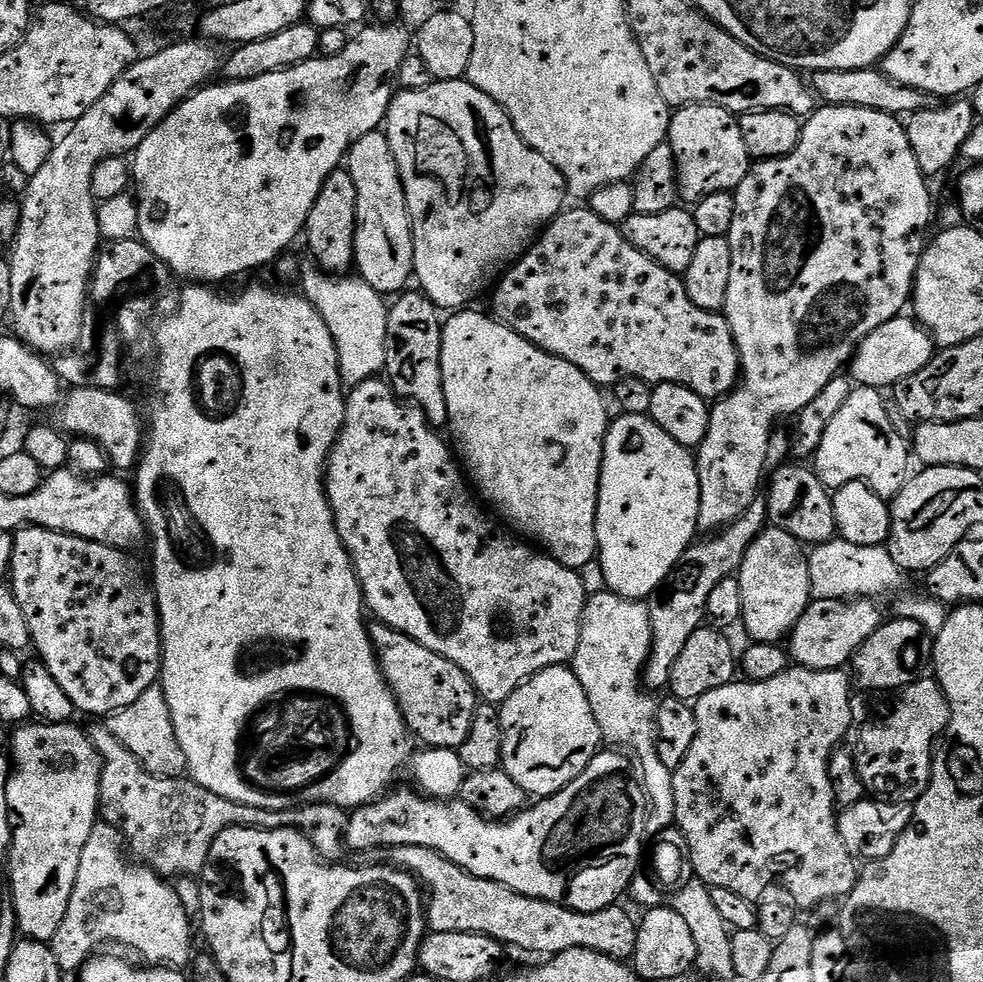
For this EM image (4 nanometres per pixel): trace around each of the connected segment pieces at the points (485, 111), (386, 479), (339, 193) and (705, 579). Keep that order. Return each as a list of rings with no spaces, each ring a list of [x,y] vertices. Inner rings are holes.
[[[433,82],[427,88],[409,88],[400,90],[393,95],[392,103],[388,106],[388,115],[386,117],[386,135],[390,142],[390,150],[394,154],[394,162],[398,162],[400,171],[400,181],[404,183],[404,193],[406,194],[406,206],[410,214],[412,223],[412,237],[414,238],[414,280],[419,291],[423,292],[437,309],[460,310],[468,304],[484,287],[489,287],[488,280],[495,281],[504,275],[535,241],[538,230],[543,229],[552,221],[555,216],[560,215],[565,207],[564,196],[566,197],[566,185],[562,174],[538,150],[534,150],[514,130],[510,118],[482,90],[473,88],[471,84],[464,82],[459,86],[449,86],[444,82]]]
[[[373,378],[355,385],[347,393],[344,402],[344,427],[340,429],[336,445],[328,453],[328,463],[324,469],[324,492],[328,496],[328,504],[332,508],[332,517],[336,523],[338,538],[342,538],[344,549],[348,552],[348,557],[352,559],[352,568],[356,571],[356,577],[360,583],[360,593],[364,595],[367,611],[371,615],[373,612],[379,623],[414,638],[414,642],[426,646],[426,650],[434,650],[434,654],[442,654],[442,658],[457,664],[468,675],[468,680],[475,688],[477,697],[485,704],[499,706],[534,674],[547,668],[567,665],[571,661],[572,655],[578,650],[580,619],[586,603],[584,580],[580,577],[583,575],[575,568],[562,567],[553,556],[547,555],[519,539],[516,541],[511,540],[508,536],[503,536],[488,521],[487,514],[476,505],[477,497],[474,495],[473,489],[466,483],[465,473],[462,471],[449,441],[445,437],[444,441],[440,435],[441,433],[428,423],[420,408],[402,402],[383,379]]]
[[[337,170],[326,178],[318,198],[304,223],[303,239],[308,239],[311,259],[329,274],[344,274],[354,264],[352,243],[356,233],[356,191],[347,170]]]
[[[758,498],[733,524],[686,549],[676,569],[647,601],[652,631],[652,652],[644,664],[642,684],[649,693],[665,691],[668,688],[670,670],[674,670],[678,654],[682,654],[690,634],[694,634],[694,630],[698,630],[705,623],[706,598],[710,598],[710,593],[714,591],[714,586],[718,586],[718,582],[735,577],[739,573],[746,550],[768,523],[768,505],[763,499]]]

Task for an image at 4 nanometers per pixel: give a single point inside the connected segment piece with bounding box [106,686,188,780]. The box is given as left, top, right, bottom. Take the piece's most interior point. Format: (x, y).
(146, 728)

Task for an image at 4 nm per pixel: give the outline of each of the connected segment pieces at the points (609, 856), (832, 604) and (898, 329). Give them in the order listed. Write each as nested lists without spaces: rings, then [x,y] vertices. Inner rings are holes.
[[[607,750],[597,752],[596,757],[586,766],[586,770],[582,770],[582,774],[578,774],[578,778],[574,778],[574,782],[570,782],[562,791],[556,792],[552,796],[537,799],[531,806],[525,807],[524,811],[503,820],[485,818],[480,813],[475,812],[470,806],[463,804],[459,798],[429,798],[419,791],[413,790],[411,792],[408,788],[400,788],[397,792],[395,790],[389,791],[381,796],[379,800],[373,800],[371,804],[355,809],[348,816],[348,828],[344,832],[345,845],[356,854],[367,853],[369,851],[367,848],[376,848],[375,850],[419,850],[432,848],[438,854],[445,856],[450,862],[457,864],[459,868],[465,868],[470,874],[474,874],[478,878],[486,878],[487,880],[498,882],[502,886],[506,886],[523,896],[561,904],[564,908],[569,908],[575,912],[597,912],[603,908],[613,907],[619,901],[616,899],[623,892],[625,895],[631,889],[632,881],[636,879],[641,871],[640,851],[644,848],[644,831],[647,833],[650,828],[650,805],[647,796],[644,794],[643,783],[641,783],[637,773],[634,771],[633,761],[623,751],[608,751],[612,752],[607,752]]]
[[[875,599],[817,600],[798,618],[786,640],[786,651],[801,668],[830,672],[840,670],[853,659],[859,648],[882,625],[880,608]]]
[[[901,314],[878,326],[862,343],[856,348],[856,353],[852,355],[850,369],[855,383],[861,388],[879,388],[881,390],[891,390],[898,382],[910,378],[910,374],[918,374],[922,366],[926,366],[932,361],[934,355],[934,345],[932,337],[920,327],[915,319]]]

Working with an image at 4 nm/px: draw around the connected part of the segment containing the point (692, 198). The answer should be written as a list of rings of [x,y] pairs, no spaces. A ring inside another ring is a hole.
[[[686,104],[671,113],[668,138],[676,163],[676,182],[681,201],[695,202],[715,192],[735,193],[746,178],[750,157],[746,142],[742,142],[740,121],[722,106]]]

